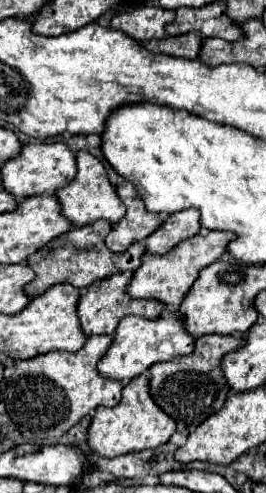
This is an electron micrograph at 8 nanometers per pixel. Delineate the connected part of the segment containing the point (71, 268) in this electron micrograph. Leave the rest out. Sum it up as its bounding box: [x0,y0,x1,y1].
[24,221,146,299]

